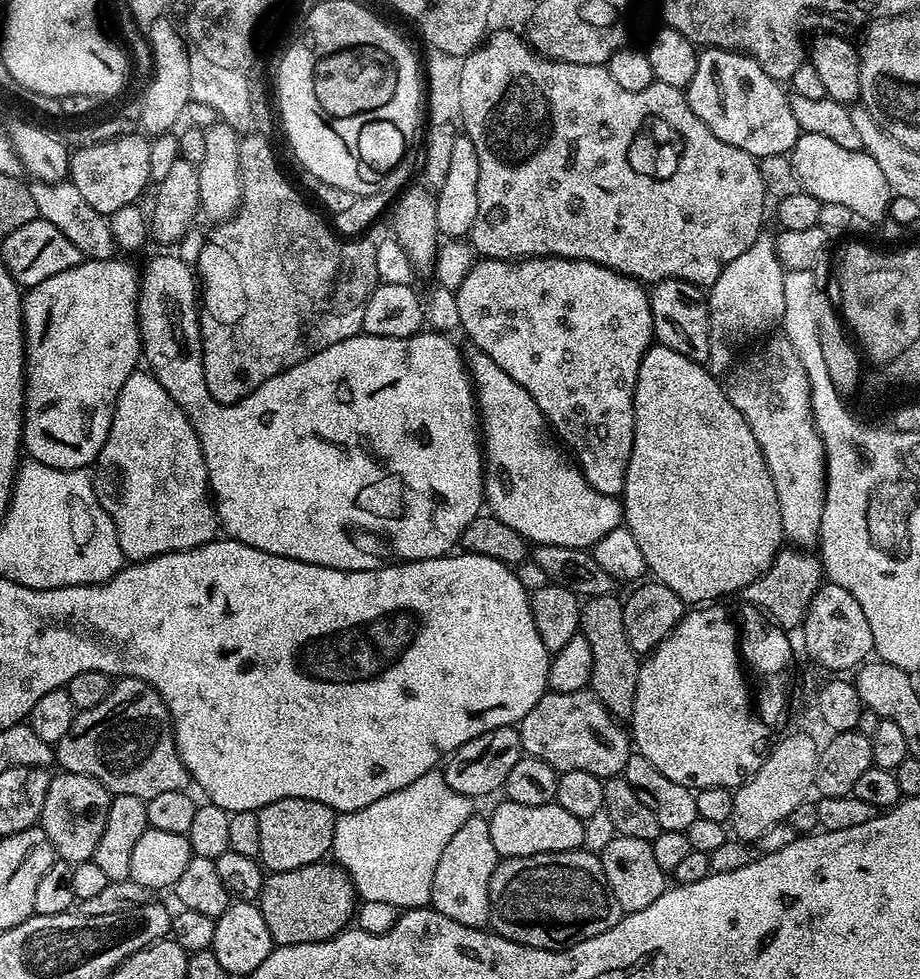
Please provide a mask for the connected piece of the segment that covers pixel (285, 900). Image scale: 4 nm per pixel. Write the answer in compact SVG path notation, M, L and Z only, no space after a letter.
M321 862L265 875L258 907L277 945L313 944L330 940L349 927L358 908L358 897L351 876L339 864Z

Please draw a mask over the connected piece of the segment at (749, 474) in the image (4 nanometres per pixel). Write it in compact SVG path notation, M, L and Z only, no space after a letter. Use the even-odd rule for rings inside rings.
M659 342L653 343L638 366L638 378L634 386L634 414L634 446L622 493L622 520L638 541L642 558L646 558L648 572L656 575L653 577L659 583L670 586L670 590L674 590L674 594L678 594L678 598L682 598L688 606L704 606L709 602L719 601L724 598L720 596L728 596L731 592L743 593L744 588L754 582L754 578L758 578L769 568L785 543L782 514L778 510L778 490L774 490L774 478L770 478L770 470L766 466L762 446L758 446L758 438L754 438L754 430L750 430L746 418L742 418L734 402L730 402L725 385L701 361L685 358L683 354L678 354Z

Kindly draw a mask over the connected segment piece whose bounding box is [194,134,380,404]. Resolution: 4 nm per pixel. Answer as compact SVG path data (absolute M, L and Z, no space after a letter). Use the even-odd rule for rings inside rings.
M248 134L240 141L240 176L241 176L241 200L240 207L235 215L217 223L209 234L208 241L200 248L200 253L194 259L194 268L198 273L198 284L202 289L202 315L200 317L200 351L204 366L204 377L210 394L219 404L236 404L242 398L249 396L254 389L262 386L270 378L274 378L279 372L285 372L290 366L326 350L326 346L334 346L351 336L361 335L365 327L366 309L369 307L372 291L375 290L380 275L378 274L378 258L376 257L376 244L367 238L341 238L330 227L329 221L323 220L315 207L311 208L302 197L296 193L297 185L284 177L276 156L272 153L272 144L264 136L252 136Z

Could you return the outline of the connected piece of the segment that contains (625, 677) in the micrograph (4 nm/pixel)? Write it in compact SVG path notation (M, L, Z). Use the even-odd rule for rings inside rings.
M613 594L585 599L580 610L580 632L586 642L590 642L590 654L594 654L590 691L600 699L604 709L617 718L632 715L640 669L638 653L626 642L626 626L622 626L623 609L621 597Z

